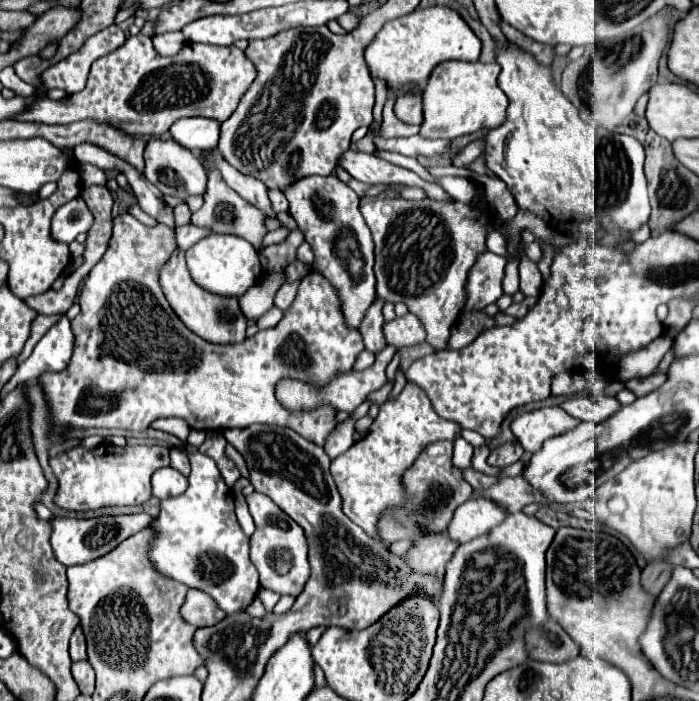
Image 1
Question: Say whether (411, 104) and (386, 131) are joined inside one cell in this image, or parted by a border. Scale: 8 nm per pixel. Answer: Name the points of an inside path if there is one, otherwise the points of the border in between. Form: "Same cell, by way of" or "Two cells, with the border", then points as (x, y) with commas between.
Two cells, with the border (396, 99), (394, 105), (395, 114), (401, 120), (403, 120), (403, 122), (406, 122), (407, 124), (420, 125)

